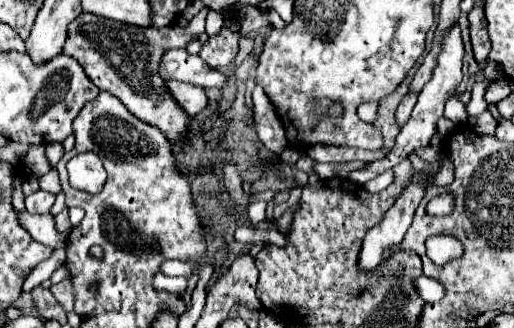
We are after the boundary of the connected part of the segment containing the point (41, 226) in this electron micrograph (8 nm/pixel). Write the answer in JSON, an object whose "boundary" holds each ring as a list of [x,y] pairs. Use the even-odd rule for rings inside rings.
{"boundary":[[[24,211],[18,219],[22,221],[24,229],[32,235],[34,241],[40,241],[52,249],[64,247],[64,237],[56,231],[52,215],[30,214]]]}

